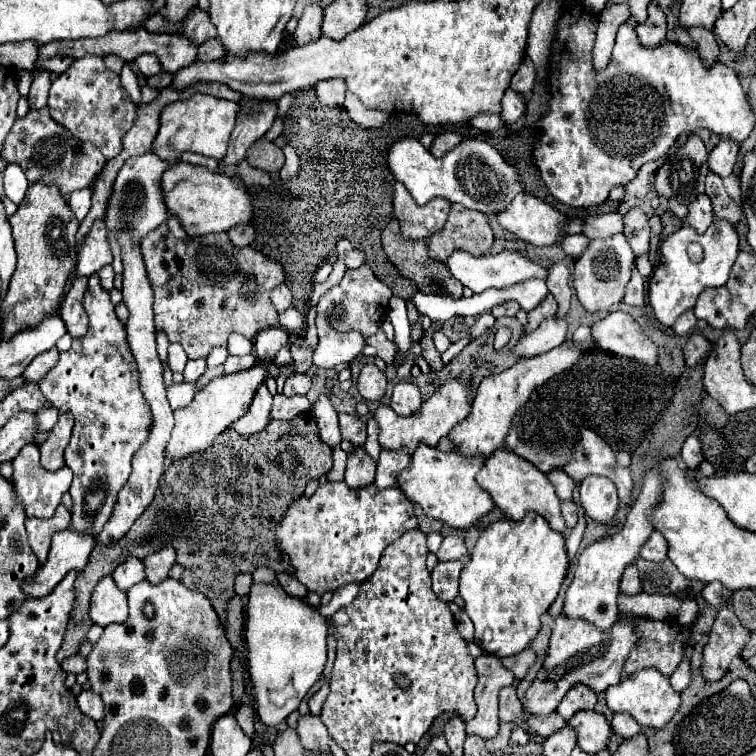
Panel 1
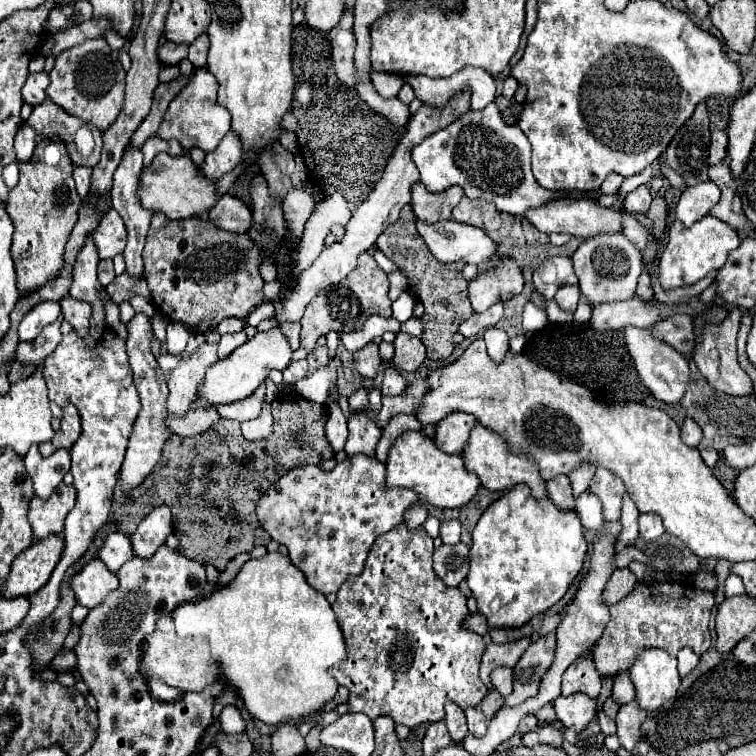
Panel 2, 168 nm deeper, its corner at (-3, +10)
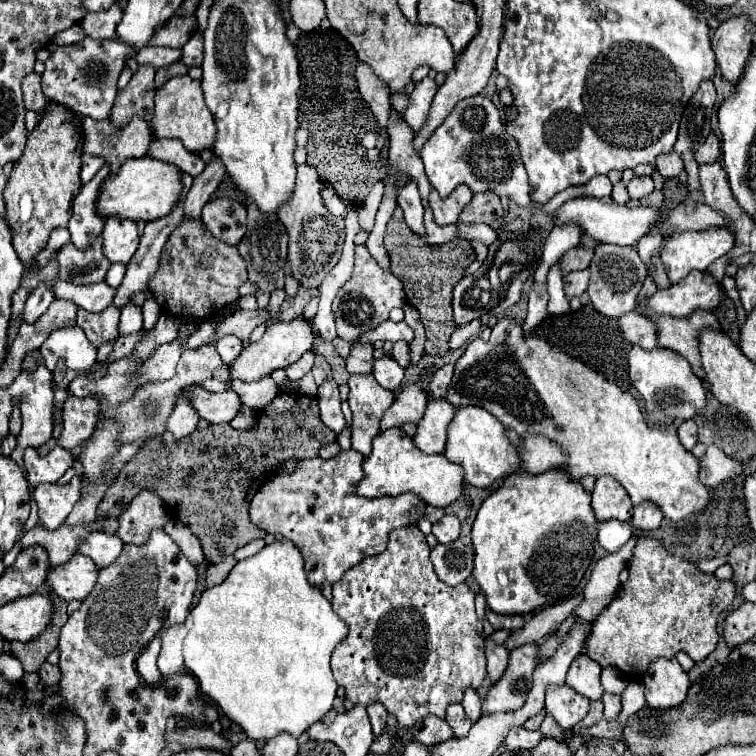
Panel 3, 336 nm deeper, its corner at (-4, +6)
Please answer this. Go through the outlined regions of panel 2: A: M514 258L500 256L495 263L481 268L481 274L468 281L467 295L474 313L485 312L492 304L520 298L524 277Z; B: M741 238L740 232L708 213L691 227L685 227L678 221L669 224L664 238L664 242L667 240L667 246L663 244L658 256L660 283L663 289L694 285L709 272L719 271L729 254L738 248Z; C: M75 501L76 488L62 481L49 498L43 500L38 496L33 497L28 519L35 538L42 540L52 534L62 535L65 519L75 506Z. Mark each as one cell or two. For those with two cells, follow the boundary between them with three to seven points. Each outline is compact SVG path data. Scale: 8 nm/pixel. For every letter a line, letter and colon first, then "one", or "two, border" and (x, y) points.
A: one
B: one
C: one

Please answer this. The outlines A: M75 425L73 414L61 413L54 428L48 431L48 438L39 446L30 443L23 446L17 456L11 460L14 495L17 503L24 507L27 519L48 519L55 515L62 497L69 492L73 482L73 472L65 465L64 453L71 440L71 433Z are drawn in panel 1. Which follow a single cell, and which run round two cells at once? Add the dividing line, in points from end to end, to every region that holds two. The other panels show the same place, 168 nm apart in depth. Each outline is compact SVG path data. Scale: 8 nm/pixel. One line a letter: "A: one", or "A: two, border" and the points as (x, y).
A: two, border (39, 446), (39, 461), (44, 468), (54, 470), (62, 467), (64, 464)

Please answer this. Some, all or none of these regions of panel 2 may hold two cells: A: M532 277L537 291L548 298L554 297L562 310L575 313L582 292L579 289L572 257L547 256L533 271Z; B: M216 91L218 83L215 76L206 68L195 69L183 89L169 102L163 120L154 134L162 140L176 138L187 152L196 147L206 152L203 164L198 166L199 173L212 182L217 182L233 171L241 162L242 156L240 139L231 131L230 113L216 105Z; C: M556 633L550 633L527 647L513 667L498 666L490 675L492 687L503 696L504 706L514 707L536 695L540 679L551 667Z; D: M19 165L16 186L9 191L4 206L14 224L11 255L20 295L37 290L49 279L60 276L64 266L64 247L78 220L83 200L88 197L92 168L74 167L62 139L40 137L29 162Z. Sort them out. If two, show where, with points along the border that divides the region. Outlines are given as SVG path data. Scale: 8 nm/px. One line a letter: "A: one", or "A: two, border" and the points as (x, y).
A: two, border (577, 285), (565, 284), (553, 296)
B: two, border (230, 131), (213, 149), (206, 153)
C: two, border (512, 667), (511, 690), (504, 697)
D: two, border (74, 167), (72, 178), (75, 189), (82, 200)

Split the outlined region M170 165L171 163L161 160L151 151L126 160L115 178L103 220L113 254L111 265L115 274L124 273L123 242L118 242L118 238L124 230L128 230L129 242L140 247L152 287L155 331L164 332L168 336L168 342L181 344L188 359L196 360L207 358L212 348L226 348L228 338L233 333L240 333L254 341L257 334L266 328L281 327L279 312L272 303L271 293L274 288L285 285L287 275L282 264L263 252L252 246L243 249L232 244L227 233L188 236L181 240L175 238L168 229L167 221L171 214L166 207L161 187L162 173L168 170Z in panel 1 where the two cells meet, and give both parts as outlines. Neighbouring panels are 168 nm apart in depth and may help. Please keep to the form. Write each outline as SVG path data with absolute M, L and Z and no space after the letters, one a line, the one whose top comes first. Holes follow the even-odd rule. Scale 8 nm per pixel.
M148 151L126 160L115 178L103 220L113 254L111 265L116 275L124 273L123 242L118 242L120 234L128 230L130 232L129 242L133 246L139 246L143 238L151 235L161 224L167 223L171 216L161 187L162 173L168 170L170 165L171 163L161 160L159 156Z
M167 223L161 224L151 235L143 238L139 247L142 258L144 259L148 281L150 281L150 286L152 287L154 295L153 311L155 331L164 332L164 334L168 336L168 342L181 344L183 352L188 355L188 359L196 360L197 358L207 358L212 348L226 348L228 338L231 337L233 333L240 333L249 340L254 341L257 334L266 328L281 327L279 312L272 303L271 293L274 288L285 285L287 275L285 274L282 264L264 255L263 252L257 251L252 246L245 247L244 249L237 247L232 244L227 233L207 234L200 237L188 236L187 238L179 240L172 235L172 232L168 229Z

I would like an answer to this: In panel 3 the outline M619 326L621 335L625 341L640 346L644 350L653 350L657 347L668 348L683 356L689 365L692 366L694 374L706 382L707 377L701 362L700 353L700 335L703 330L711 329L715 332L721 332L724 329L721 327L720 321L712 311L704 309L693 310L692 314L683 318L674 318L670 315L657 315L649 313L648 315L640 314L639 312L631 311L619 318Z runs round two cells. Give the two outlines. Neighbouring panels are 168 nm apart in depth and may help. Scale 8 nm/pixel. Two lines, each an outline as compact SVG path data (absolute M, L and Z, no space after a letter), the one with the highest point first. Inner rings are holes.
M704 309L693 310L692 314L683 318L674 318L670 315L649 313L657 326L659 347L674 350L683 356L692 366L694 374L706 382L707 377L701 362L700 335L703 330L711 329L721 332L720 321L712 311Z
M635 311L628 312L619 318L619 326L625 341L644 350L659 347L657 326L647 315Z

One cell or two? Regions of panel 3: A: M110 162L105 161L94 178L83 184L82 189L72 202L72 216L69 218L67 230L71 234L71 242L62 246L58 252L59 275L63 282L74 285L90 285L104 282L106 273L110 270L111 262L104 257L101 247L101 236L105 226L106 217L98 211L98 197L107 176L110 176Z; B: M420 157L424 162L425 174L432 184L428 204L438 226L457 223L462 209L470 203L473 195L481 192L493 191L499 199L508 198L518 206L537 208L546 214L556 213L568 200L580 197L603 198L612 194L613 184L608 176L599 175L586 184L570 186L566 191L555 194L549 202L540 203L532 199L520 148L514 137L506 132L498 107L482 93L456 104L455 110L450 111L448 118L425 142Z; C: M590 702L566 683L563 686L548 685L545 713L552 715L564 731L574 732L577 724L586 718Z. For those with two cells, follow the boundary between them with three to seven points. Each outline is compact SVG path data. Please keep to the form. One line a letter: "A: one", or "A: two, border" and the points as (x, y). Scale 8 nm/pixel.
A: two, border (100, 238), (83, 250), (78, 249), (71, 241)
B: two, border (432, 188), (441, 196), (446, 196), (458, 185), (464, 184), (473, 194)
C: one

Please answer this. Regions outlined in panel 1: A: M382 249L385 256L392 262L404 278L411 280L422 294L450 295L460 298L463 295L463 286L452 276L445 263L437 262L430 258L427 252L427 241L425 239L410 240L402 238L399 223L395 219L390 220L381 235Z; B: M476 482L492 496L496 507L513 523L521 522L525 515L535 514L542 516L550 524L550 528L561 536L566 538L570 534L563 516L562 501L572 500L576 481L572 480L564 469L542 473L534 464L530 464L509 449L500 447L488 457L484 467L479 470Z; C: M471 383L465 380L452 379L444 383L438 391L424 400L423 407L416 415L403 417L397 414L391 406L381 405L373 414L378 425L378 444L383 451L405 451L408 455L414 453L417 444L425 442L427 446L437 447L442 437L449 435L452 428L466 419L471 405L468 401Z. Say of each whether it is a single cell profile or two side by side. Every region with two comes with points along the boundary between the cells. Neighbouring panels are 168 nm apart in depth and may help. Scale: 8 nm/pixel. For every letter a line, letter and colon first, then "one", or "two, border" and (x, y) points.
A: one
B: two, border (545, 473), (547, 480), (561, 501)
C: one

